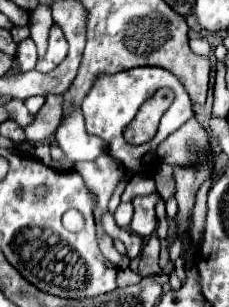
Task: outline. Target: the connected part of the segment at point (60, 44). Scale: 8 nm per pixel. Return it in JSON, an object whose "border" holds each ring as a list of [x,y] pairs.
{"border":[[[54,23],[50,29],[50,41],[48,41],[48,51],[44,55],[44,59],[40,59],[36,63],[36,69],[42,73],[48,73],[58,66],[67,56],[68,42],[62,29]]]}

